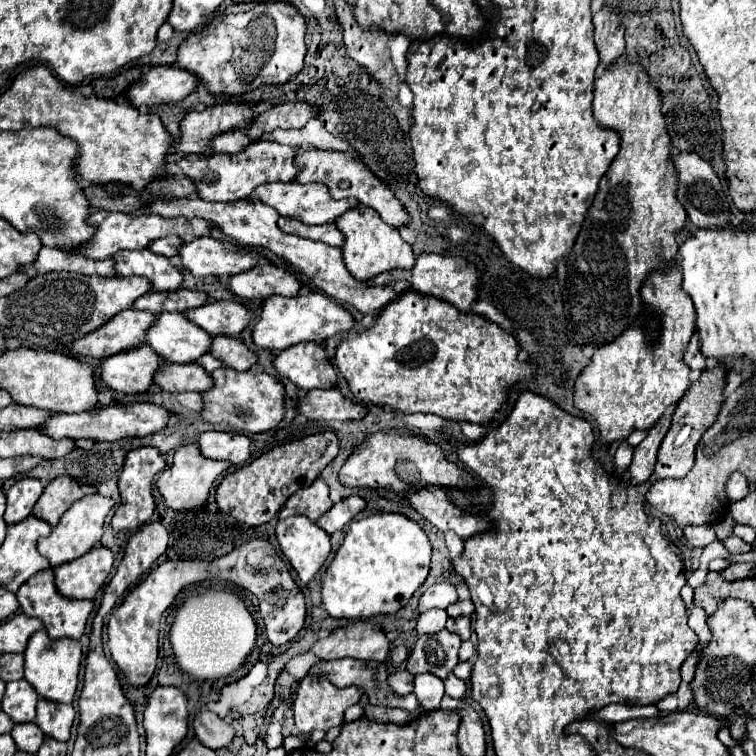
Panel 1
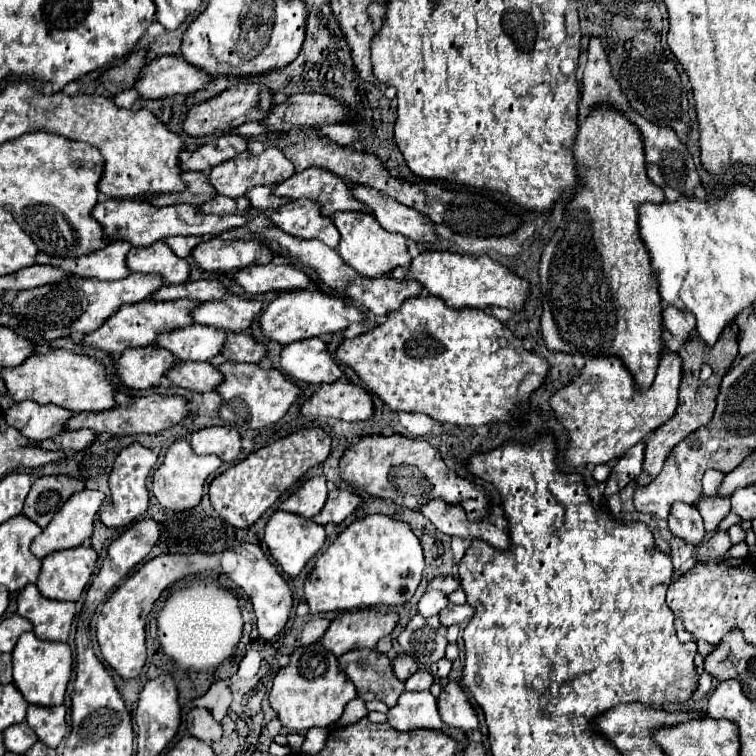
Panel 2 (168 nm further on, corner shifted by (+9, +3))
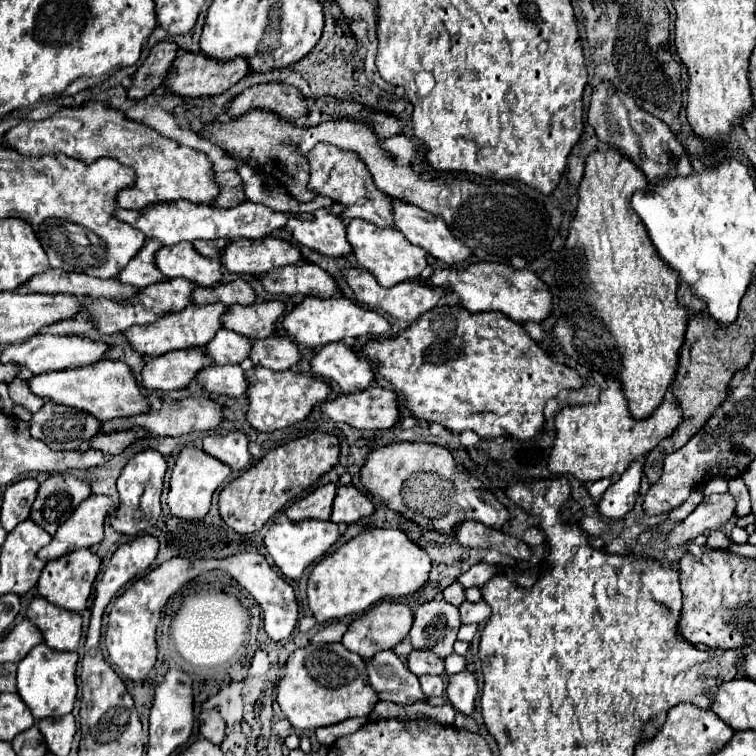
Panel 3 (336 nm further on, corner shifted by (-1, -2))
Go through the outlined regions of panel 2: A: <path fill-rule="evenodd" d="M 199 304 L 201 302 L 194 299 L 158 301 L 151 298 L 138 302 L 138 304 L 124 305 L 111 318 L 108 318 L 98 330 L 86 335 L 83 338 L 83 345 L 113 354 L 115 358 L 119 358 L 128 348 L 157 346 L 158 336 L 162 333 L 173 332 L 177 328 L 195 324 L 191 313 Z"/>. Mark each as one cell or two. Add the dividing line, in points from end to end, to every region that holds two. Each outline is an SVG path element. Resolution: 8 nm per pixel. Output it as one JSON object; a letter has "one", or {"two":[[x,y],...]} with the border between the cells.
{"A":"one"}

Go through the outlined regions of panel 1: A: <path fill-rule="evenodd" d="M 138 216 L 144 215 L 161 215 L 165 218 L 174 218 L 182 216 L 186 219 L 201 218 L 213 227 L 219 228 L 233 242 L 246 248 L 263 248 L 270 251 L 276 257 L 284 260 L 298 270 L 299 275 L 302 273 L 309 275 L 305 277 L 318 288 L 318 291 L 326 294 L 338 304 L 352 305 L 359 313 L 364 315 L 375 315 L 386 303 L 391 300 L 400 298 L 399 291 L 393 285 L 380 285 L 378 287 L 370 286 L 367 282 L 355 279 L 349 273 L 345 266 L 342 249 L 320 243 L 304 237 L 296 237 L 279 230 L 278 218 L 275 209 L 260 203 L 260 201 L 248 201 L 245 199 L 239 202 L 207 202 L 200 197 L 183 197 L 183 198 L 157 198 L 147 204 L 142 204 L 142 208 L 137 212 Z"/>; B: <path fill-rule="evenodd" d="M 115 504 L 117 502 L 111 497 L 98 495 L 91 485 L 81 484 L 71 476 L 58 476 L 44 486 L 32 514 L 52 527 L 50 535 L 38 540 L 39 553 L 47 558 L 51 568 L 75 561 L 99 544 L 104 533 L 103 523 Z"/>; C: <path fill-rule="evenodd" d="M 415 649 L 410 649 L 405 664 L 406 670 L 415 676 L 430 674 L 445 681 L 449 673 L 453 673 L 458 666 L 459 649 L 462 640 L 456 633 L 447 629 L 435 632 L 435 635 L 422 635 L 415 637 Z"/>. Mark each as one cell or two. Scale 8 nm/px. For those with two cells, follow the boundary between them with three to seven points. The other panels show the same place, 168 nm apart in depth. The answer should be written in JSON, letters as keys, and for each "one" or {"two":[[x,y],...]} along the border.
{"A":"one","B":{"two":[[95,492],[79,498],[61,516],[54,528]]},"C":"one"}

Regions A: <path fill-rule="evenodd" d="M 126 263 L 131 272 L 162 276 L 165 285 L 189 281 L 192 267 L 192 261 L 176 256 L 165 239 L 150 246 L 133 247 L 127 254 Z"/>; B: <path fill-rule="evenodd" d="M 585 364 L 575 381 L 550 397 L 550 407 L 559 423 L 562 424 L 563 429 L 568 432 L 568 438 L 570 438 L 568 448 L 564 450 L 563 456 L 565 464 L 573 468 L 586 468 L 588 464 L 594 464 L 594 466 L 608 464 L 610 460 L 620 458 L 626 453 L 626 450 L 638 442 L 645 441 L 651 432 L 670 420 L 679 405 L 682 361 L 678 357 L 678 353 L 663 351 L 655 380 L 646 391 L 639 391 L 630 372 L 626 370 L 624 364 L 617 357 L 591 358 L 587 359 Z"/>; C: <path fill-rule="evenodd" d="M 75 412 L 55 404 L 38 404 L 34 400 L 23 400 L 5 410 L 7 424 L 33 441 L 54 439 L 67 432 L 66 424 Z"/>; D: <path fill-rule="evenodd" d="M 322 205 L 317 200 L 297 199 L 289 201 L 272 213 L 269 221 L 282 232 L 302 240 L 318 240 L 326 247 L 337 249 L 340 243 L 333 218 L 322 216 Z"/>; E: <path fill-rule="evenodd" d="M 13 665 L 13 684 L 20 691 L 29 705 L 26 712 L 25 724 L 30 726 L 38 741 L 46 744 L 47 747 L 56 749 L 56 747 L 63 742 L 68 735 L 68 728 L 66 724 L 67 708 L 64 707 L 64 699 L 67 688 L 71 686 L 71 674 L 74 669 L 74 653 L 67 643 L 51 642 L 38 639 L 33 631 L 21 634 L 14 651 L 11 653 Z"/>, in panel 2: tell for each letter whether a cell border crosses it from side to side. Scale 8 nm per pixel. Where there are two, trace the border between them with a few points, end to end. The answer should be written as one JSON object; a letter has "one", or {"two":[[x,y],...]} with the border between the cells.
{"A":"one","B":"one","C":"one","D":"one","E":{"two":[[29,705],[46,706],[62,705]]}}

